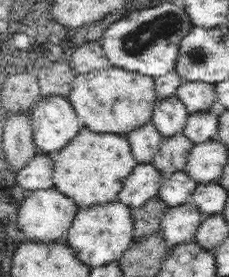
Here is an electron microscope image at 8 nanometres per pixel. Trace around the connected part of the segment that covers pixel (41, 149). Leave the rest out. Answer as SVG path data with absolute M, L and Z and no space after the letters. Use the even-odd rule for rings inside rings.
M67 96L41 98L30 111L38 153L55 156L78 133L80 125Z

